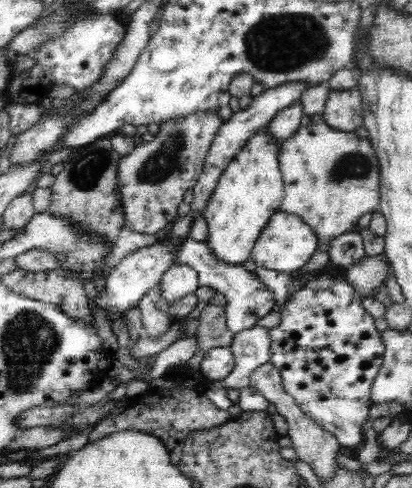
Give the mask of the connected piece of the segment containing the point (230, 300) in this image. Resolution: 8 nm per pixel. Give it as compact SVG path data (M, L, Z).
M186 237L181 244L183 244L181 252L177 254L173 264L185 264L193 268L197 272L199 286L209 286L224 295L224 299L226 299L226 304L224 304L226 325L234 334L257 326L260 318L277 307L274 305L272 291L266 288L255 273L247 271L243 266L234 266L233 263L222 262L220 258L213 255L213 251L205 242L198 242Z

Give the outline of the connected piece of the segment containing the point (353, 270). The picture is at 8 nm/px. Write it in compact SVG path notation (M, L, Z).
M364 255L354 266L344 272L345 281L352 285L363 298L374 299L376 290L384 288L384 280L388 278L388 265L384 261L385 255Z

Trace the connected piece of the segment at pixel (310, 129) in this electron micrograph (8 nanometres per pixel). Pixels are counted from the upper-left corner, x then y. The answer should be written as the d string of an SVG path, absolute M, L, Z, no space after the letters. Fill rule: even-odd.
M325 122L311 123L307 127L300 126L290 138L281 143L277 155L285 190L281 210L299 216L313 227L314 234L317 235L317 246L322 246L341 234L356 232L352 226L358 222L358 218L378 209L380 166L368 138L360 139L354 131L330 128Z

